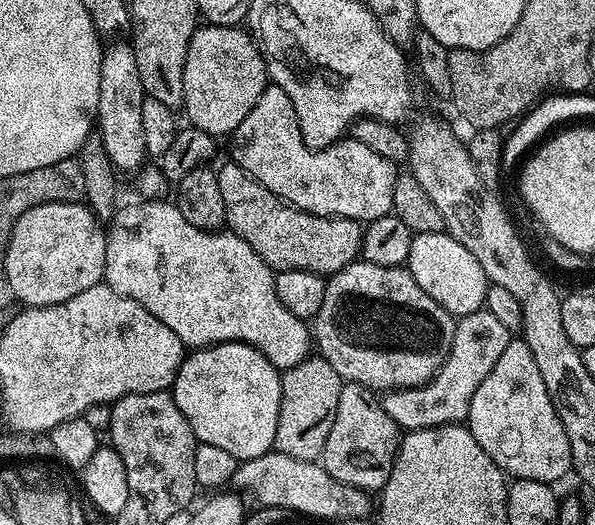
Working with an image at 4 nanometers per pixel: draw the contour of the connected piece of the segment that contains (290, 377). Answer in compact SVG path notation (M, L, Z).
M313 355L286 370L282 378L283 399L274 448L293 459L318 462L323 456L325 439L329 439L329 430L333 428L333 419L337 419L337 399L341 399L343 377L329 367L325 358Z

